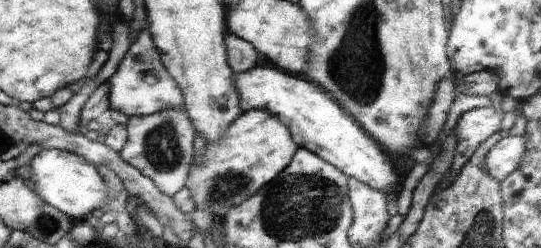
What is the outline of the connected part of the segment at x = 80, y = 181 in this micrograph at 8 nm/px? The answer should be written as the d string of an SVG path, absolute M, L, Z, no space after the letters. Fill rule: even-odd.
M41 150L30 163L30 177L36 183L36 192L47 204L72 219L73 222L85 220L92 211L102 208L108 189L98 169L86 159L66 150Z

